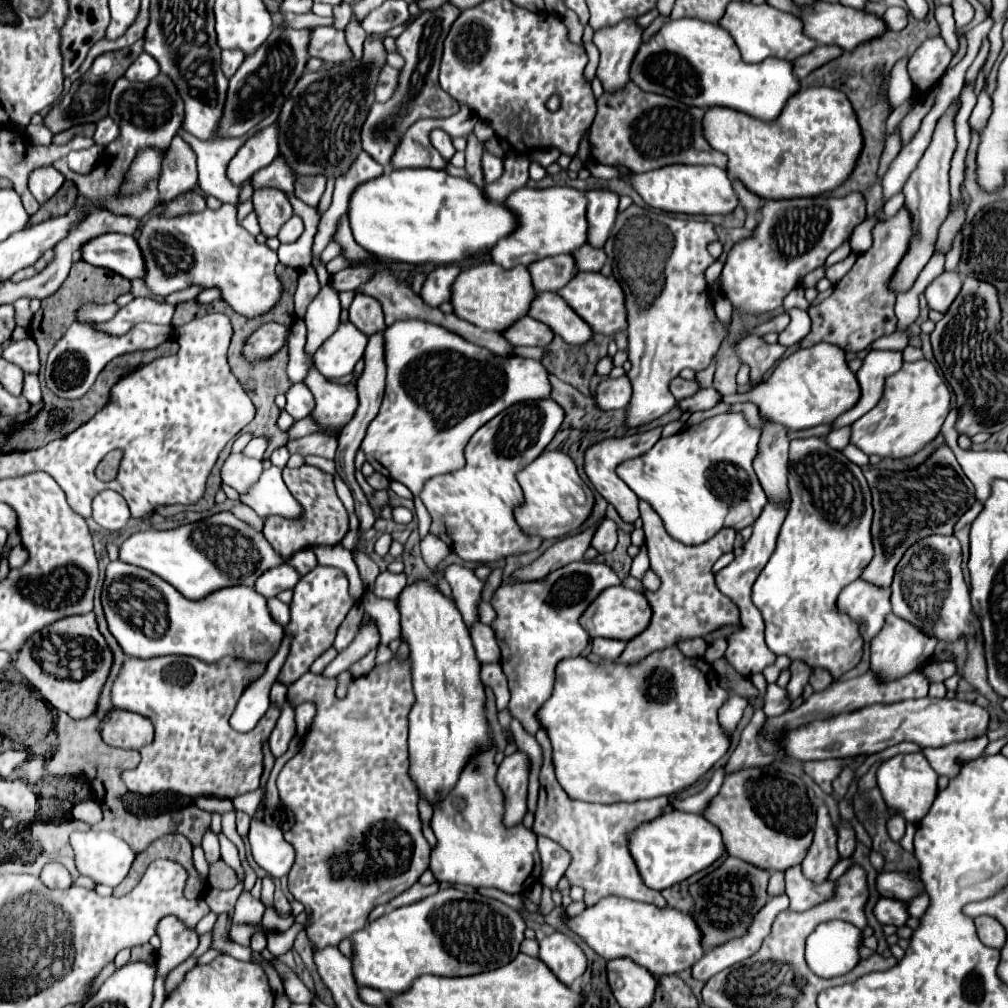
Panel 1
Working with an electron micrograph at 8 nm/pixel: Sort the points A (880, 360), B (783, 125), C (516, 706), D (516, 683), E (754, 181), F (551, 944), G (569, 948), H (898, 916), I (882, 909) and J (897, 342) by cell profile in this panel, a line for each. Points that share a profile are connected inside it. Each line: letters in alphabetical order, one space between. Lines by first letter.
A
B E
C D
F G
H I
J

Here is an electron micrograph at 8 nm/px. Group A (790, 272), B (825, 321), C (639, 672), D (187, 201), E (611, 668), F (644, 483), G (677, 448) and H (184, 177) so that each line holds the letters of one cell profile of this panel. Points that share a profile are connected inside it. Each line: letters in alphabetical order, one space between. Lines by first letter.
A
B
C E
D
F G
H

